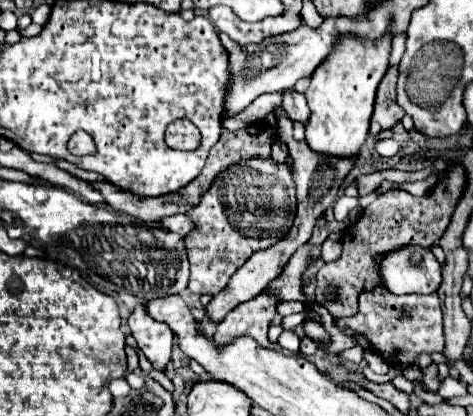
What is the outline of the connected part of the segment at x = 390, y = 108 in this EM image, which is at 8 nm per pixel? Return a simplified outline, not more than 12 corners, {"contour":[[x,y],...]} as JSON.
{"contour":[[398,68],[382,78],[370,136],[392,128],[406,114],[396,102]]}

